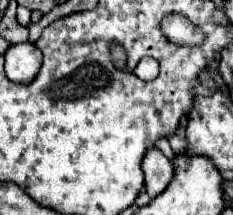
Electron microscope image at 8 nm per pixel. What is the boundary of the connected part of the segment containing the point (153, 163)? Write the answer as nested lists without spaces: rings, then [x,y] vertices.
[[[149,149],[143,159],[143,173],[145,191],[149,193],[149,197],[157,197],[169,187],[175,175],[175,167],[159,149]]]

